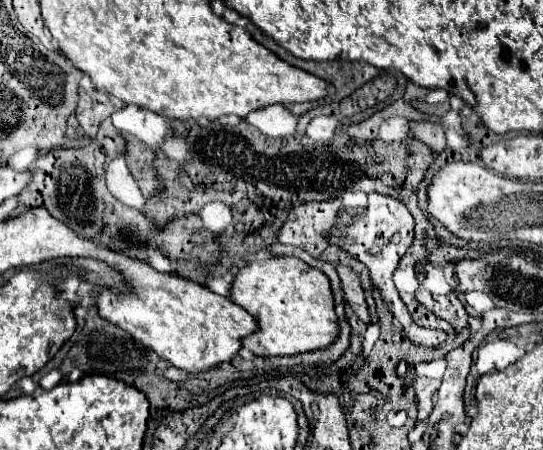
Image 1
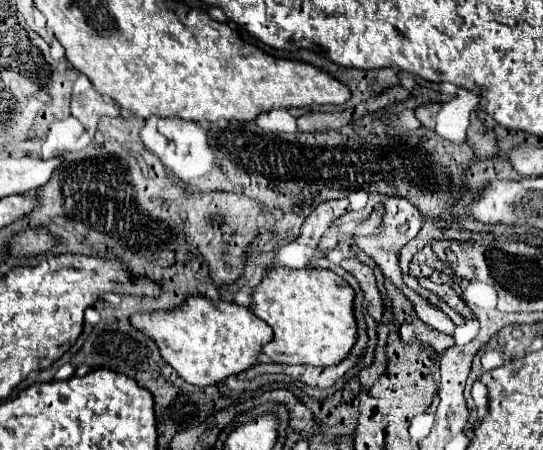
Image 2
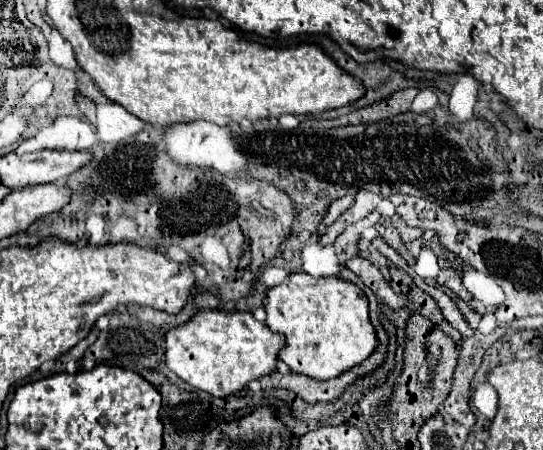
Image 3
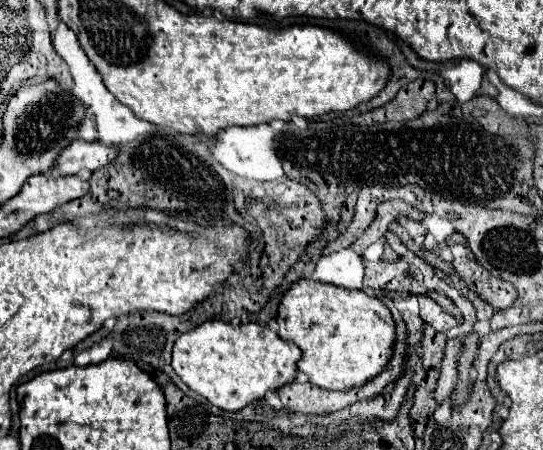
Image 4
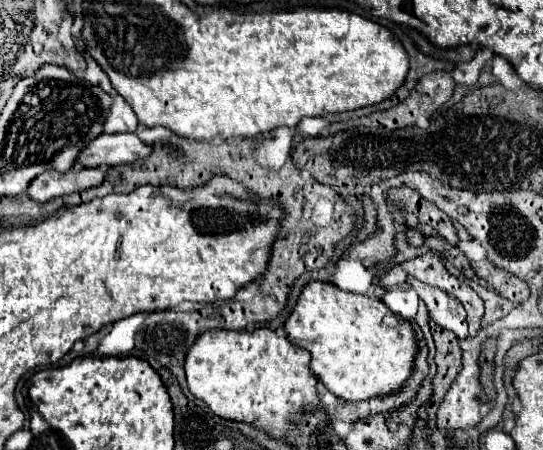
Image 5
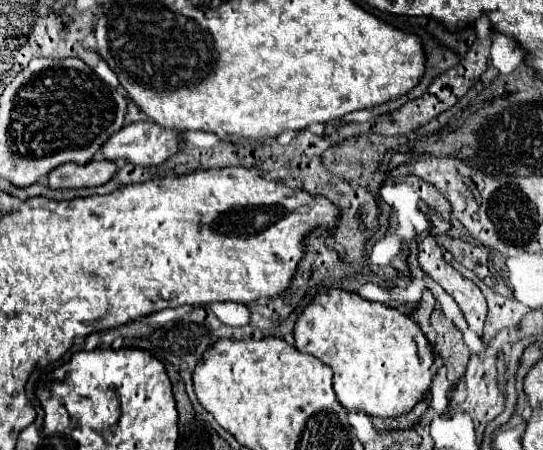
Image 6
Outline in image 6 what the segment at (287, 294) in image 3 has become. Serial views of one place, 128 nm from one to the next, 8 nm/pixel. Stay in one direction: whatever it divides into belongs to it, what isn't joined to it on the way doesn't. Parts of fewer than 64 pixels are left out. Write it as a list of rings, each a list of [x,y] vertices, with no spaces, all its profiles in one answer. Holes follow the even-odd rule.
[[[320,288],[312,302],[298,314],[294,324],[294,340],[300,352],[308,352],[320,358],[324,364],[334,370],[334,392],[344,408],[356,408],[366,414],[376,414],[382,418],[400,416],[414,408],[416,400],[432,386],[432,354],[424,332],[418,324],[400,314],[396,308],[390,308],[380,302],[368,302],[354,292],[340,288]]]

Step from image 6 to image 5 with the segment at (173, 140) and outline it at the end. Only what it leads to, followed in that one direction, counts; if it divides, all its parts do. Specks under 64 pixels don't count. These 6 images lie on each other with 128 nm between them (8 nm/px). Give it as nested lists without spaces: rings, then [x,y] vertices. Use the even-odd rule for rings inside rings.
[[[100,134],[84,148],[84,152],[80,152],[76,164],[84,168],[110,168],[140,160],[148,154],[150,148],[136,134]]]

